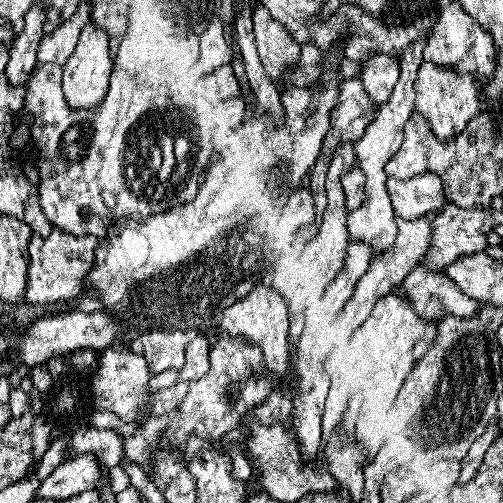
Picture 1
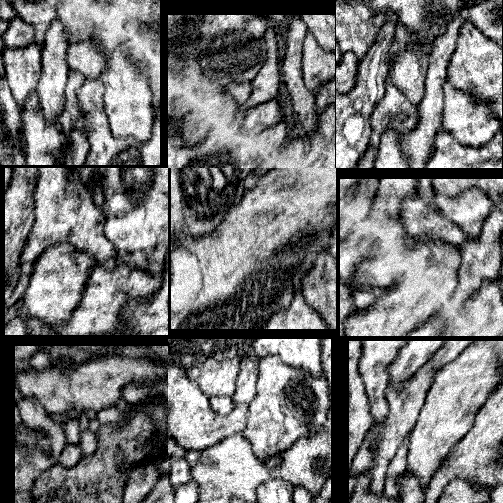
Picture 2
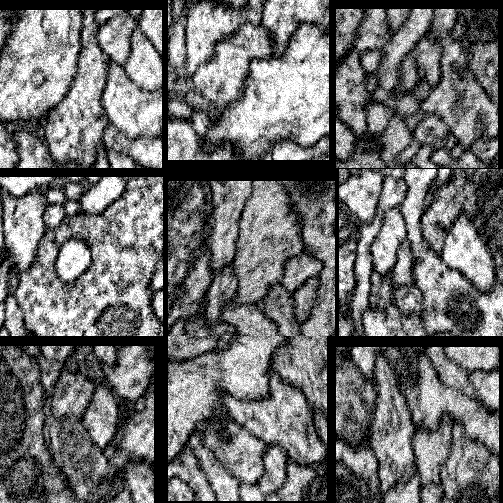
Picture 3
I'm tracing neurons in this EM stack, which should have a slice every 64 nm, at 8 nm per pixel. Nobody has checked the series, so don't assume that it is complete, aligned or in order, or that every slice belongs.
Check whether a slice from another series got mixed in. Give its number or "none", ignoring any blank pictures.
none

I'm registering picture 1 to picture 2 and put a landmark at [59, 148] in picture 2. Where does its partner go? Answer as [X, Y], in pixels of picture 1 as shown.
[4, 124]

